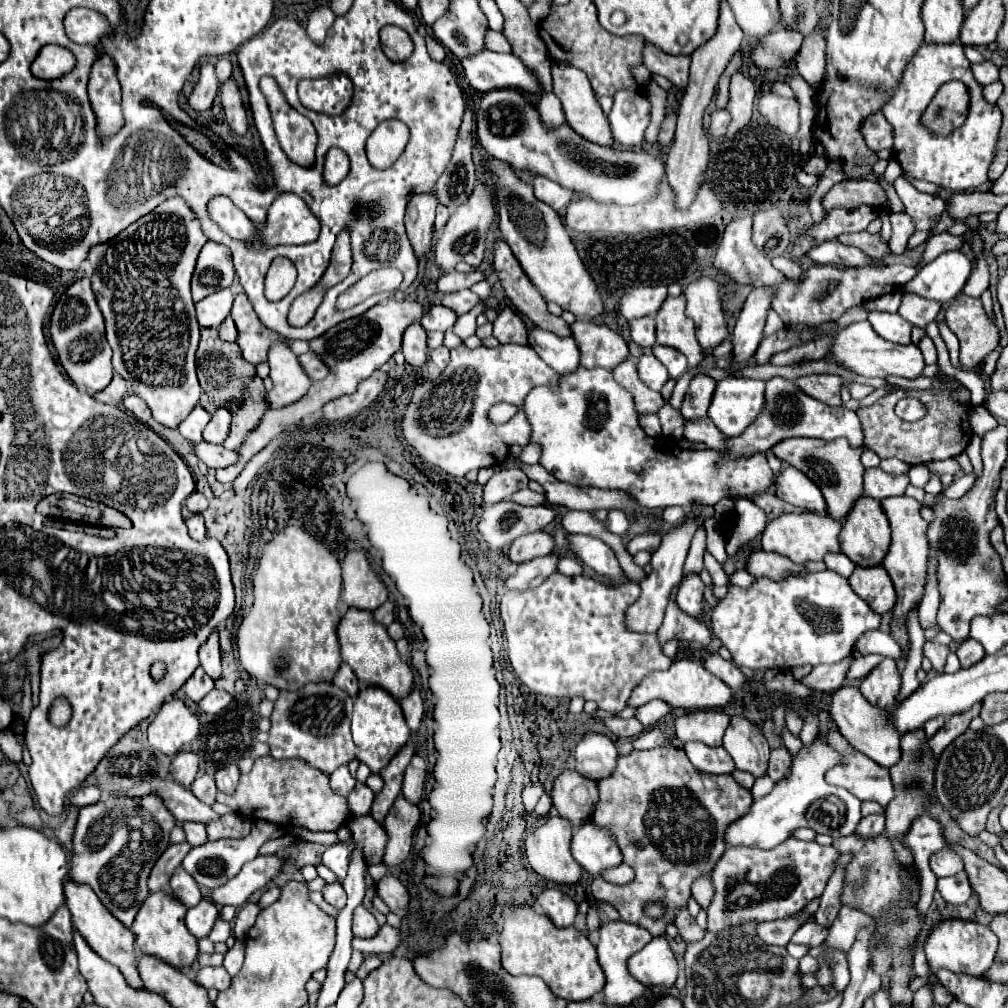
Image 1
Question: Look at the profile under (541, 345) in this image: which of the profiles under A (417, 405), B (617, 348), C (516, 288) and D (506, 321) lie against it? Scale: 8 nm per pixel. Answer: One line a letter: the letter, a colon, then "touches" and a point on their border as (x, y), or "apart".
A: touches (543, 359)
B: touches (577, 349)
C: touches (549, 331)
D: touches (527, 335)

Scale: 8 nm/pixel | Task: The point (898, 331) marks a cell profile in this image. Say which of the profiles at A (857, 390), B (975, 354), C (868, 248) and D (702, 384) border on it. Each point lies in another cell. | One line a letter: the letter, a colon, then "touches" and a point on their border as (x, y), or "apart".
A: apart
B: apart
C: apart
D: apart

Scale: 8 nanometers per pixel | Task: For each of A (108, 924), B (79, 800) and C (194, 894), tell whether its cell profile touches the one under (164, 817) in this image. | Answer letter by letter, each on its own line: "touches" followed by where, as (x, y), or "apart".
A: touches (100, 900)
B: touches (91, 803)
C: apart

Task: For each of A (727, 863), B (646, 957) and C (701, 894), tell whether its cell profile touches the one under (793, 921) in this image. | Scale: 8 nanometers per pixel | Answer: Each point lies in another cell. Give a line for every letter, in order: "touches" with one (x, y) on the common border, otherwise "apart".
A: touches (792, 913)
B: apart
C: apart

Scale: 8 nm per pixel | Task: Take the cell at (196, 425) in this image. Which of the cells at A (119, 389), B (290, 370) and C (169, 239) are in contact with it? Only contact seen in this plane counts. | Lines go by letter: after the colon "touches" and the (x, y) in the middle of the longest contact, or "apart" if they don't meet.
A: apart
B: apart
C: touches (187, 416)

